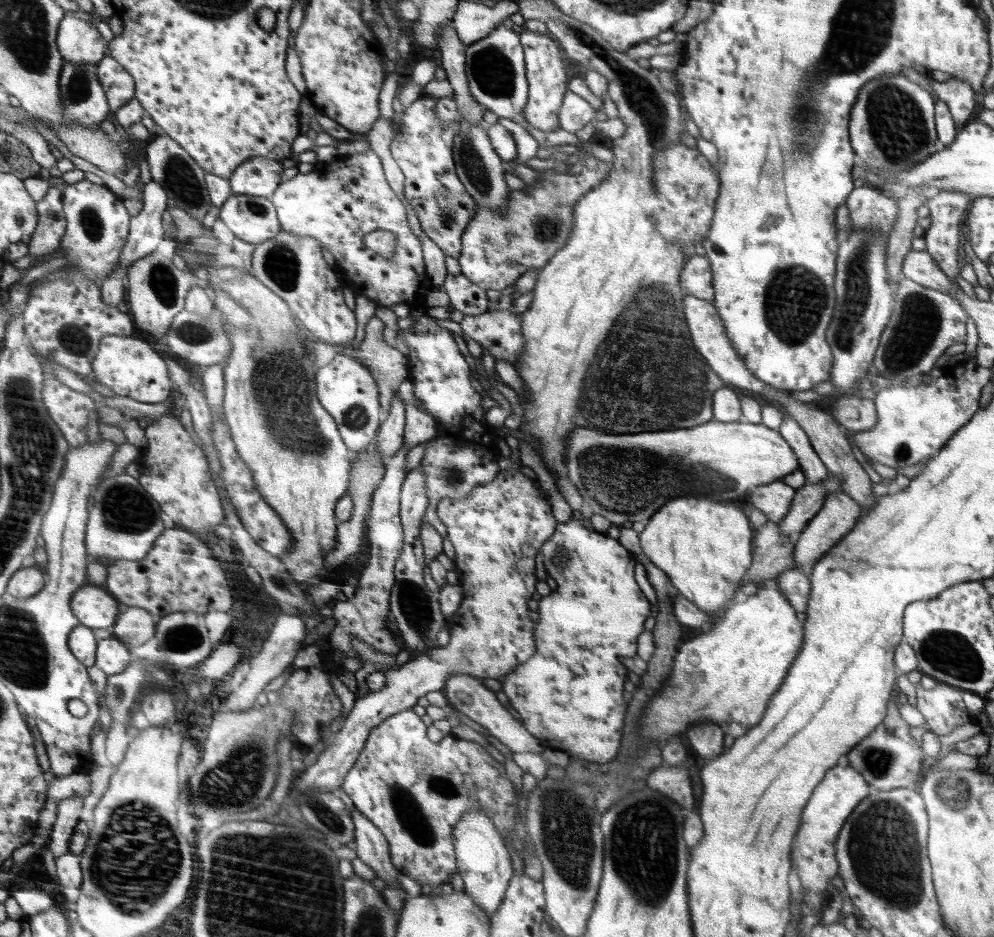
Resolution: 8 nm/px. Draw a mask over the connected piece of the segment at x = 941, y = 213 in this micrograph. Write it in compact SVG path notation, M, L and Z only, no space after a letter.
M940 191L936 192L935 196L928 199L925 205L930 210L932 224L926 230L923 238L926 240L926 252L929 252L935 260L935 263L950 277L950 280L955 284L956 276L960 274L962 260L958 257L958 245L964 240L964 230L966 223L966 214L968 204L973 198L968 193L956 191Z

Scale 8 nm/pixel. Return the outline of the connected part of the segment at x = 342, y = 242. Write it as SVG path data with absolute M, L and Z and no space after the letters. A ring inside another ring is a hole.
M368 149L366 152L326 163L326 168L320 172L297 173L293 178L285 178L269 200L276 206L283 231L299 237L314 237L350 280L350 288L354 294L370 297L380 307L389 307L392 304L410 303L412 294L424 290L429 292L434 287L425 271L420 239L406 222L406 207L404 202L398 200L399 197L388 183L381 157ZM375 230L388 230L396 235L395 253L391 259L382 258L365 245L364 237Z

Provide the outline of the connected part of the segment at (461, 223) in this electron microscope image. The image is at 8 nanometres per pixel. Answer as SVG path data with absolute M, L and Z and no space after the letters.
M421 96L412 100L403 114L400 132L390 139L390 150L405 176L402 197L417 212L421 229L446 256L458 259L466 228L476 216L476 201L470 197L457 175L456 161L453 157L456 132L444 132L435 114L435 105L434 98Z

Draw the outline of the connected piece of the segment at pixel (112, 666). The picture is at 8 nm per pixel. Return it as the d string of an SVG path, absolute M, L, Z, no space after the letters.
M116 636L102 639L97 650L97 665L109 676L121 674L131 665L130 646Z

